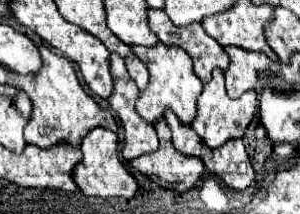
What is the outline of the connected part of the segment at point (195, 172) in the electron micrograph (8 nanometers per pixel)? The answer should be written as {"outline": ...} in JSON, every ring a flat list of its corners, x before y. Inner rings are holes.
{"outline":[[166,120,154,126,160,138,160,148,152,154,142,154,130,160,130,166,148,176,152,182,160,184,162,188,170,188,176,192,192,190,204,174,202,160,194,156,178,154,170,140,170,128]]}

